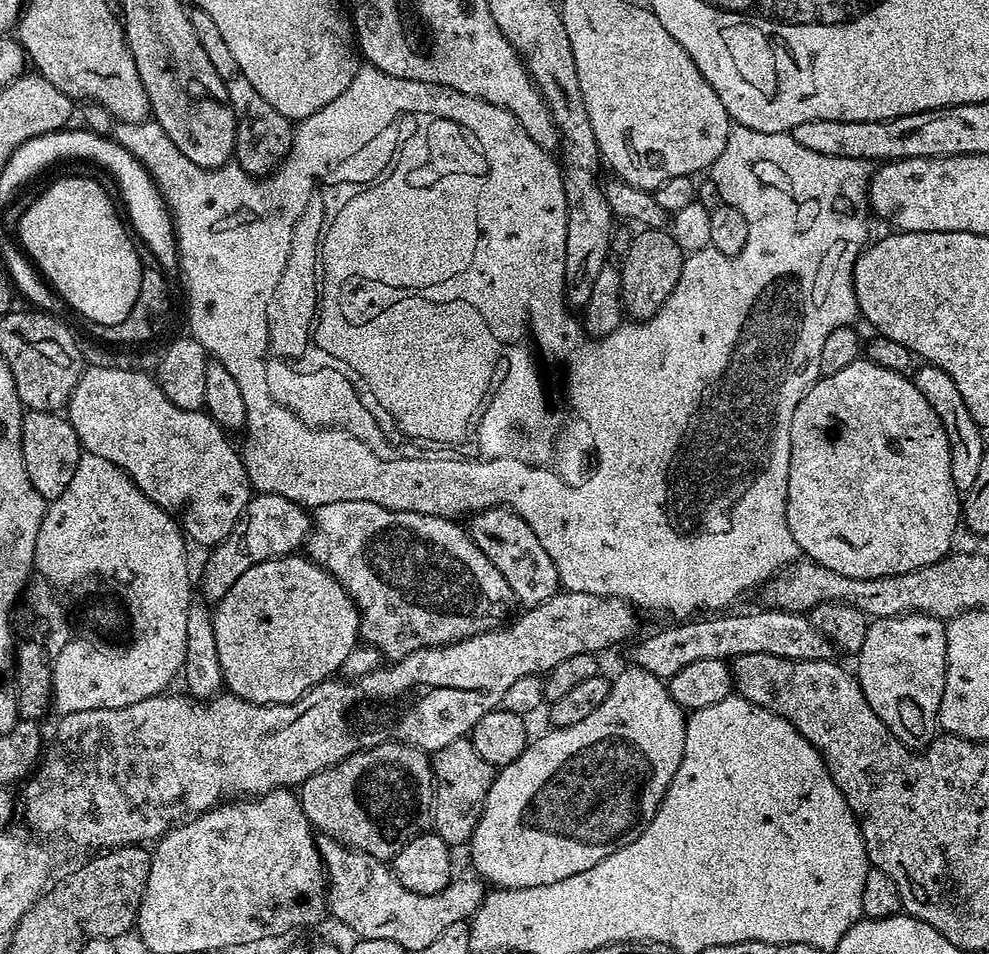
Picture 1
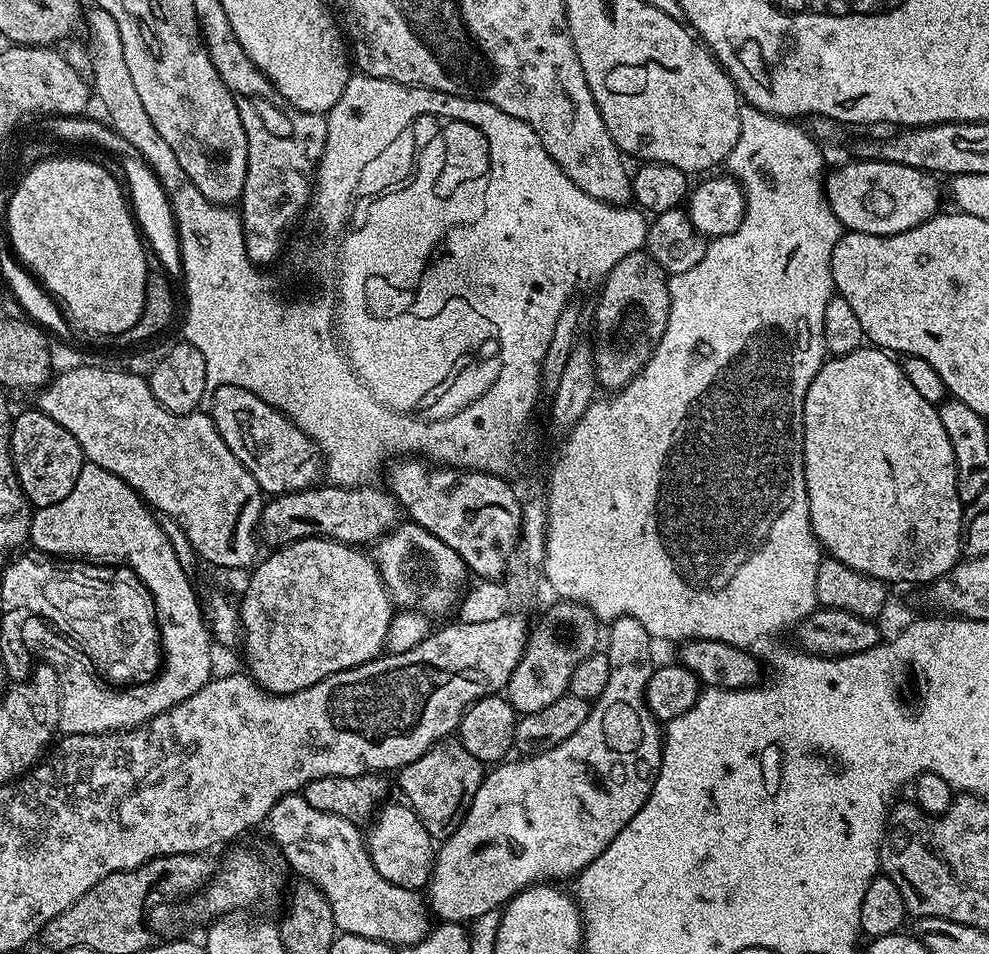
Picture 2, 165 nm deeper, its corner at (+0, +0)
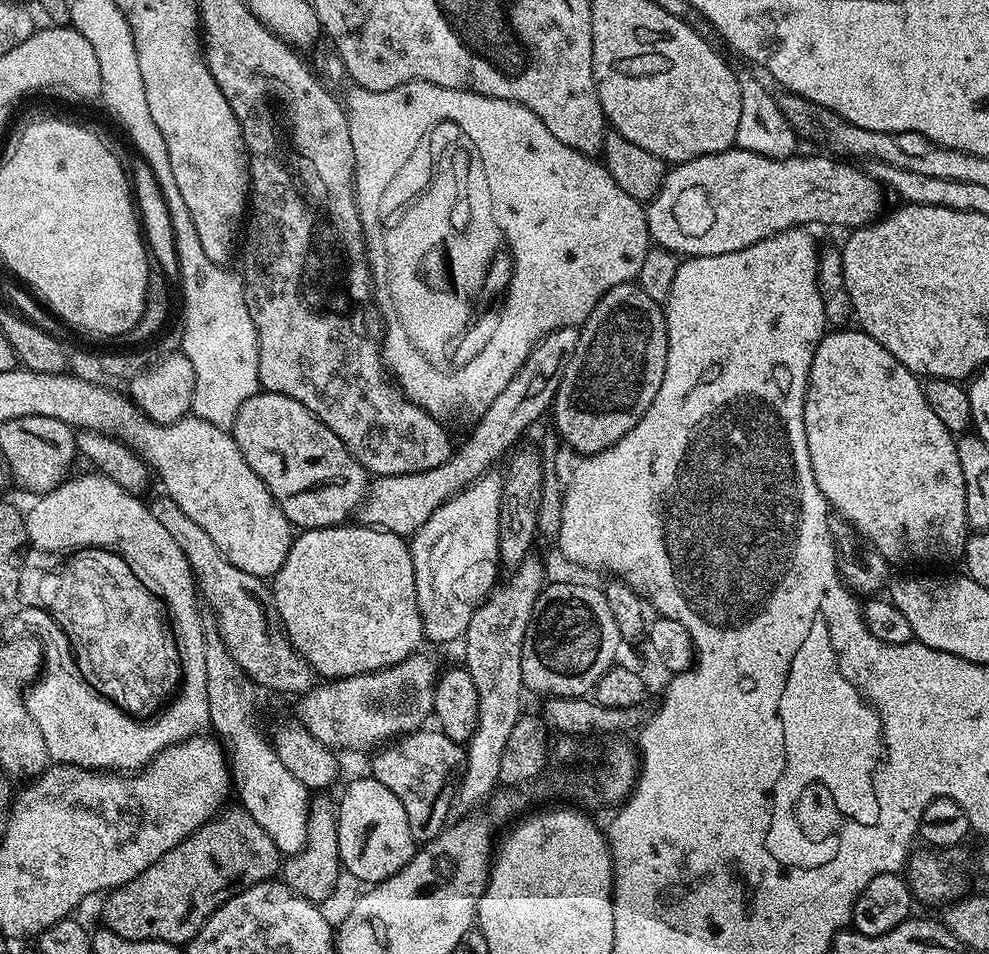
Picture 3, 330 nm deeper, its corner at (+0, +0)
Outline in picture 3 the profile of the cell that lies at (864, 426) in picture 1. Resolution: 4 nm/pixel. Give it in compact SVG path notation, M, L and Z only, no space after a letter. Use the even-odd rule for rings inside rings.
M844 326L839 330L825 331L814 350L814 358L808 375L808 385L804 391L804 425L806 426L806 442L810 450L810 466L814 470L814 482L818 482L818 490L828 499L828 507L835 515L849 520L864 539L873 544L888 560L889 565L916 564L919 560L952 560L963 557L964 541L970 535L966 518L966 486L962 478L962 462L958 462L956 449L957 437L930 410L930 402L926 402L924 384L915 372L910 371L886 346L874 342L870 334L861 332L852 326Z

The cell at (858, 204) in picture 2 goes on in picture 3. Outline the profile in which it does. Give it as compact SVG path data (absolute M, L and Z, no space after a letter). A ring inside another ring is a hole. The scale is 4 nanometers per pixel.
M733 146L724 152L669 167L664 173L662 186L646 204L649 237L661 249L684 258L713 256L754 246L754 242L762 242L795 226L845 224L848 230L860 228L863 224L873 223L885 211L885 189L863 167L855 168L855 163L840 158L831 160L828 156L800 155L780 159Z

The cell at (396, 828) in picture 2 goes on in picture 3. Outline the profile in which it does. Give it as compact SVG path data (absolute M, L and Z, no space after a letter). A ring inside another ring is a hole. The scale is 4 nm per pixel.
M370 774L350 781L338 796L336 833L343 871L369 885L380 884L398 874L418 851L418 841L410 834L410 822L406 822L402 802Z

